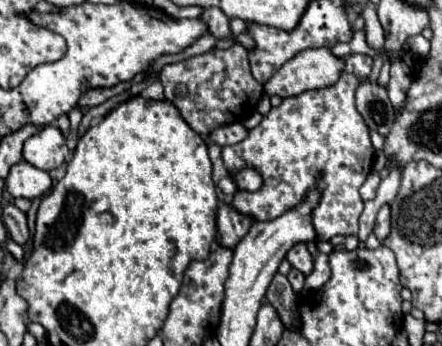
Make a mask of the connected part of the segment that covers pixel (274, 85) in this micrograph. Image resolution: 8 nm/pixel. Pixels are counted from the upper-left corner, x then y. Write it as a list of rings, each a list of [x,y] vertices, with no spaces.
[[[319,47],[319,49],[305,49],[299,55],[295,55],[291,61],[287,61],[263,87],[267,95],[279,95],[279,97],[293,97],[301,95],[305,91],[313,89],[323,89],[331,87],[343,73],[345,61],[341,57],[335,57],[329,47]]]

